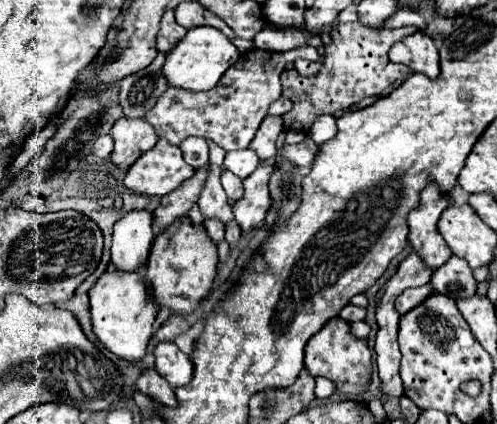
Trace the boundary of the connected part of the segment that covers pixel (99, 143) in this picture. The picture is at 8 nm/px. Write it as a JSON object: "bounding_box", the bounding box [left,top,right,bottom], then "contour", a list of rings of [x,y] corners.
{"bounding_box":[93,136,113,158],"contour":[[[101,136],[95,140],[93,144],[93,154],[99,158],[109,158],[109,154],[113,152],[113,138],[111,136]]]}

